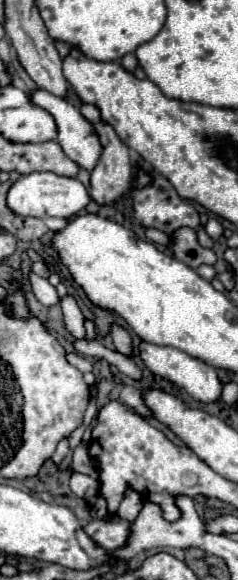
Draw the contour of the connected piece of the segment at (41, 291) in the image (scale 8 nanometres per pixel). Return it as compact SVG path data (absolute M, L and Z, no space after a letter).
M30 271L28 278L31 284L32 292L42 305L50 307L50 305L56 305L56 303L60 301L60 299L58 299L58 295L56 295L56 289L48 283L48 279L38 277L34 271Z

